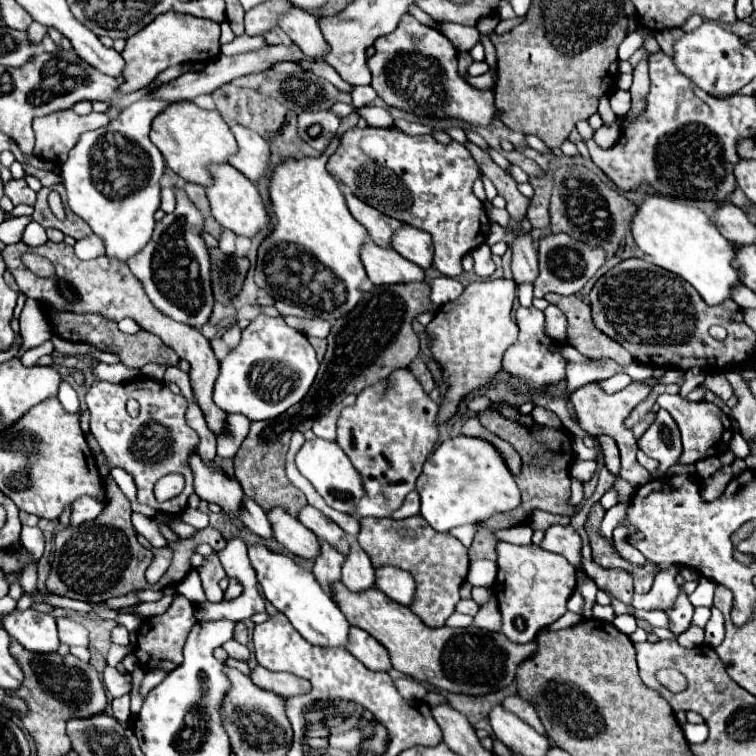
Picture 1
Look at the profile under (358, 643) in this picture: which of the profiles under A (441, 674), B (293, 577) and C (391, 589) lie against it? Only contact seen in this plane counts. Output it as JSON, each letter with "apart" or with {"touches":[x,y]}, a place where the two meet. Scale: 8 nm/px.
{"A":{"touches":[376,640]},"B":{"touches":[347,636]},"C":"apart"}

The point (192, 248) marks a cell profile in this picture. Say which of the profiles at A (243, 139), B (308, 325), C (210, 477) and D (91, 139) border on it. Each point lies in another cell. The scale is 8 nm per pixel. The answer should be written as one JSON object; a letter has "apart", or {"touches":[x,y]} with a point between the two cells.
{"A":"apart","B":"apart","C":"apart","D":{"touches":[145,244]}}

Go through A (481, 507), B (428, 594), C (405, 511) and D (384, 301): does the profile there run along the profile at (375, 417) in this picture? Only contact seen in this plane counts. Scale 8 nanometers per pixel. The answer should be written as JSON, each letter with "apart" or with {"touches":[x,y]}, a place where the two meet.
{"A":{"touches":[423,466]},"B":{"touches":[375,516]},"C":{"touches":[402,502]},"D":{"touches":[382,379]}}

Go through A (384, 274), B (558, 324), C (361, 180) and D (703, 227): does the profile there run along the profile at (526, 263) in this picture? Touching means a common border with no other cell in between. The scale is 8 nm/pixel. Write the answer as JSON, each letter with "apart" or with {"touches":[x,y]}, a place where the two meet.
{"A":"apart","B":"apart","C":{"touches":[488,232]},"D":"apart"}

